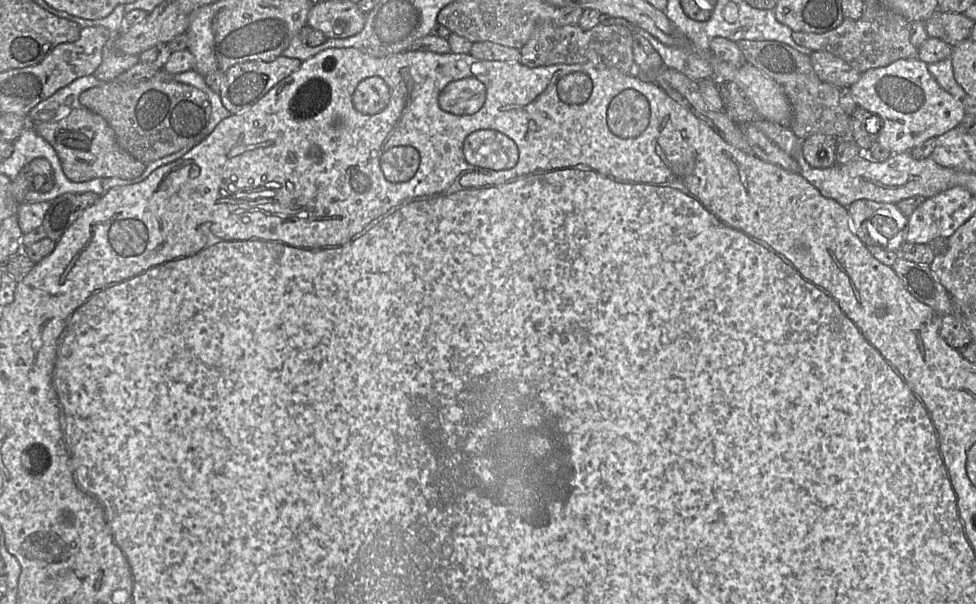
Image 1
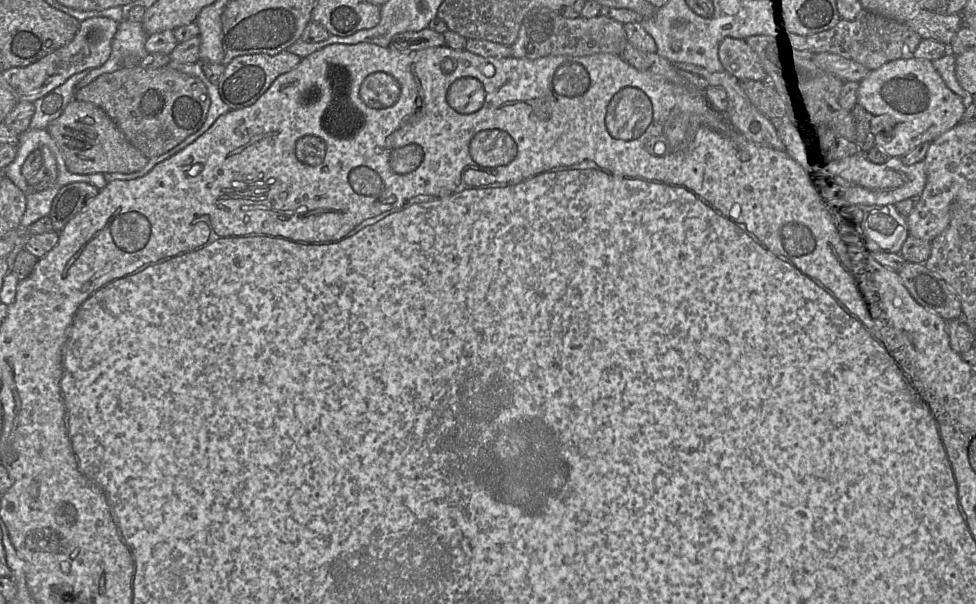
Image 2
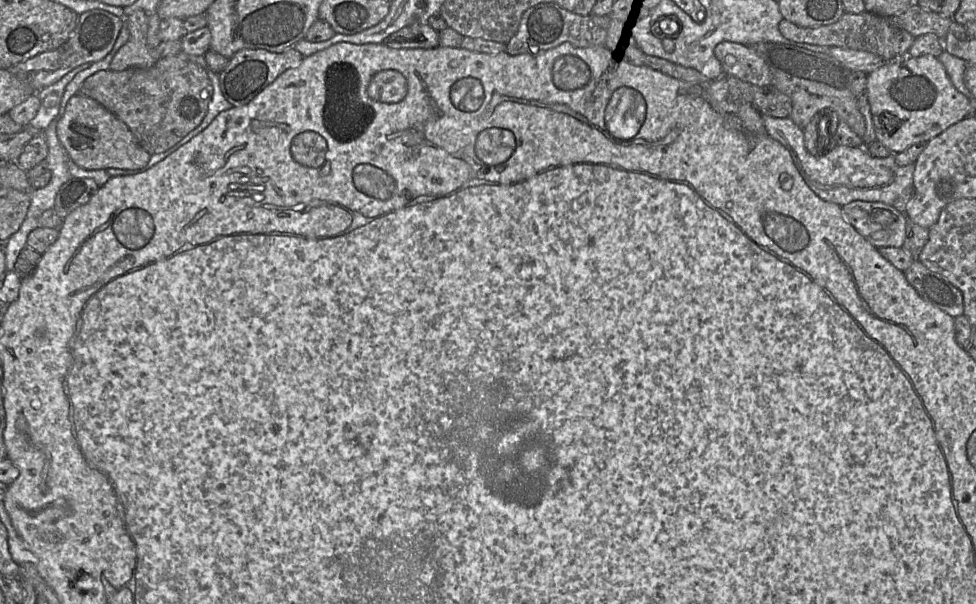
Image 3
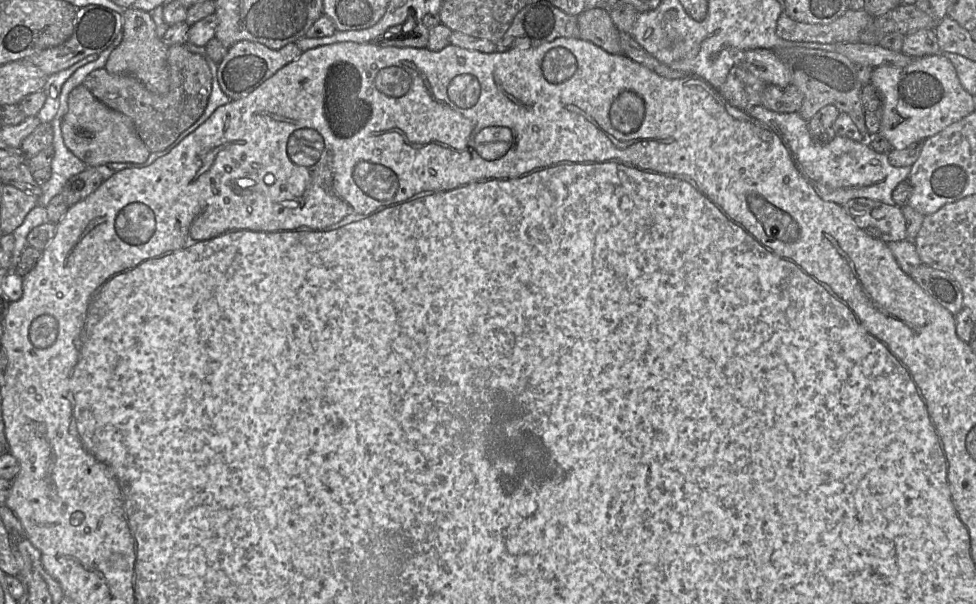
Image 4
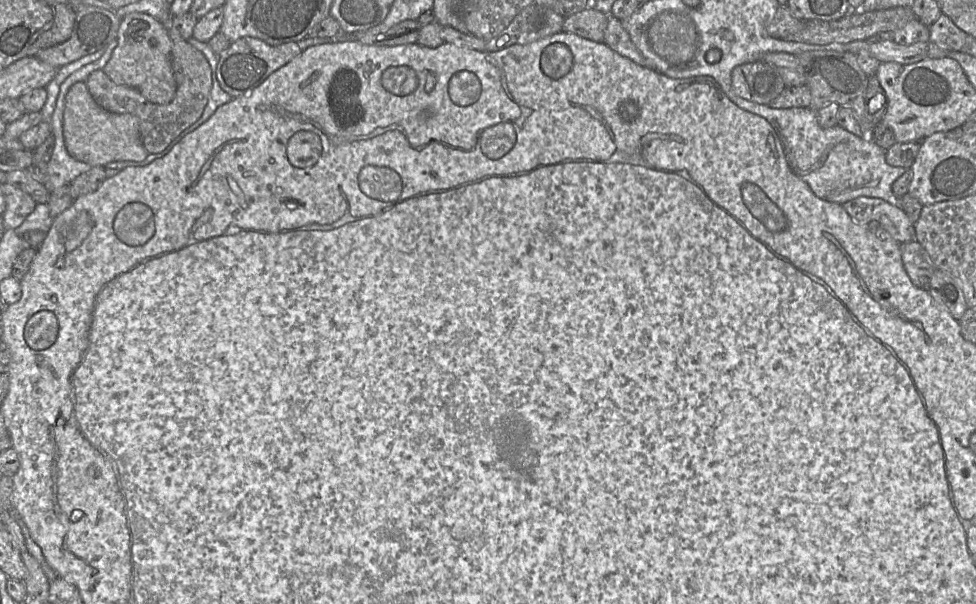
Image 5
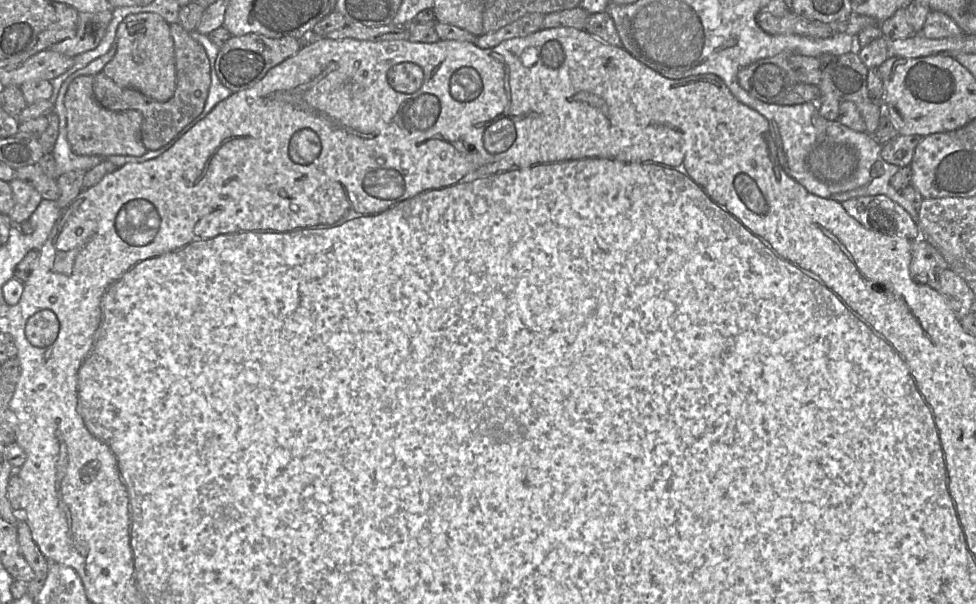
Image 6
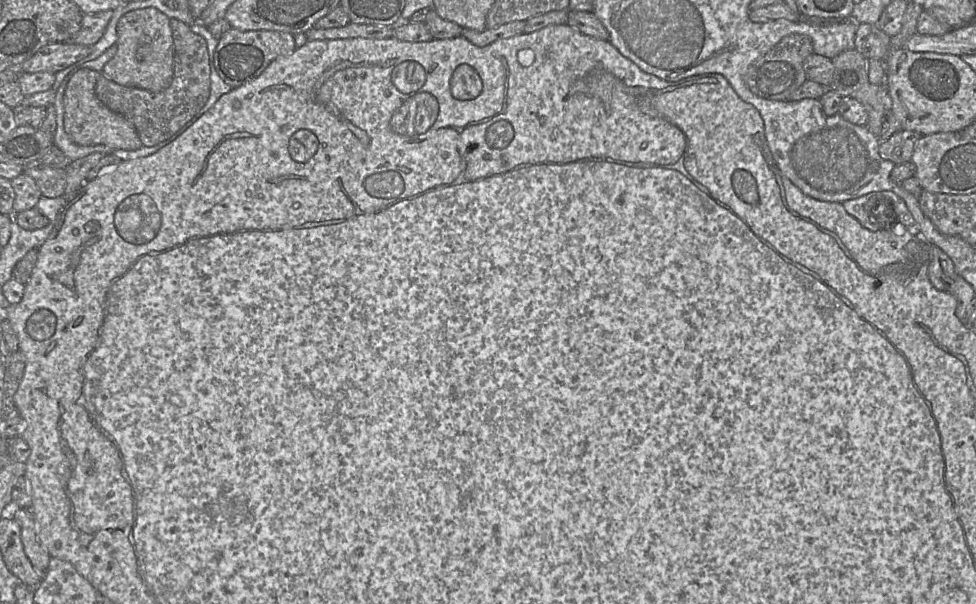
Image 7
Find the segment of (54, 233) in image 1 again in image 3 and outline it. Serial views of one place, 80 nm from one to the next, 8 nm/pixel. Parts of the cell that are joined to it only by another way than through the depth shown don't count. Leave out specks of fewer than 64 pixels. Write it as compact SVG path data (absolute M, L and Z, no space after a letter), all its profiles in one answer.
M71 177L59 189L53 209L61 220L71 212L89 202L99 185L92 178Z

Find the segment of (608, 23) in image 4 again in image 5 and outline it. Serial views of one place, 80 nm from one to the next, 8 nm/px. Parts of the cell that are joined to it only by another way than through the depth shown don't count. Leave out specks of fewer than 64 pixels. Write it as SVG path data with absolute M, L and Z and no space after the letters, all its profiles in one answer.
M585 8L564 19L563 31L597 43L603 43L608 18L608 15L600 11Z

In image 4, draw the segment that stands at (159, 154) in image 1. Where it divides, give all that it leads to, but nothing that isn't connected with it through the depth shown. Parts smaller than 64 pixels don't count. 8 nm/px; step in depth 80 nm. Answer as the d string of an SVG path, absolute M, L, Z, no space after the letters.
M187 45L169 47L167 64L170 89L166 95L151 92L132 75L111 74L104 68L90 72L83 82L101 103L132 119L139 137L150 152L166 149L192 126L204 112L212 91L212 75L207 62L201 55L191 52Z

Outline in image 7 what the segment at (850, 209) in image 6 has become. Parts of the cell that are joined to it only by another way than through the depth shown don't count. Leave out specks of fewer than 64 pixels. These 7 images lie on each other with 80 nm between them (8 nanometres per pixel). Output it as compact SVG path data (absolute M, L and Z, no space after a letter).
M892 191L870 192L842 202L842 205L862 226L871 231L898 229L920 235L919 224L904 200Z

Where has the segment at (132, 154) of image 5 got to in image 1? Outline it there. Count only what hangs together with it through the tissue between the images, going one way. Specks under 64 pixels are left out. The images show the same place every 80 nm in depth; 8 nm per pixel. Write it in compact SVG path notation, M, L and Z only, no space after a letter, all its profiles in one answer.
M87 108L74 109L59 121L40 121L31 126L55 149L63 172L74 182L109 177L133 179L142 175L146 169L146 164L120 147L115 132L107 121Z

